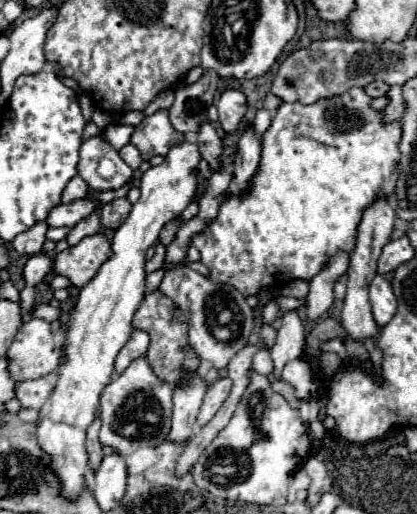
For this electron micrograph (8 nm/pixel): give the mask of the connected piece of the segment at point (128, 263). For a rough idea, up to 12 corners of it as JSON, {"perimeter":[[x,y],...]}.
{"perimeter":[[198,142],[140,178],[114,256],[80,288],[38,424],[64,494],[144,300],[146,250],[198,194]]}

